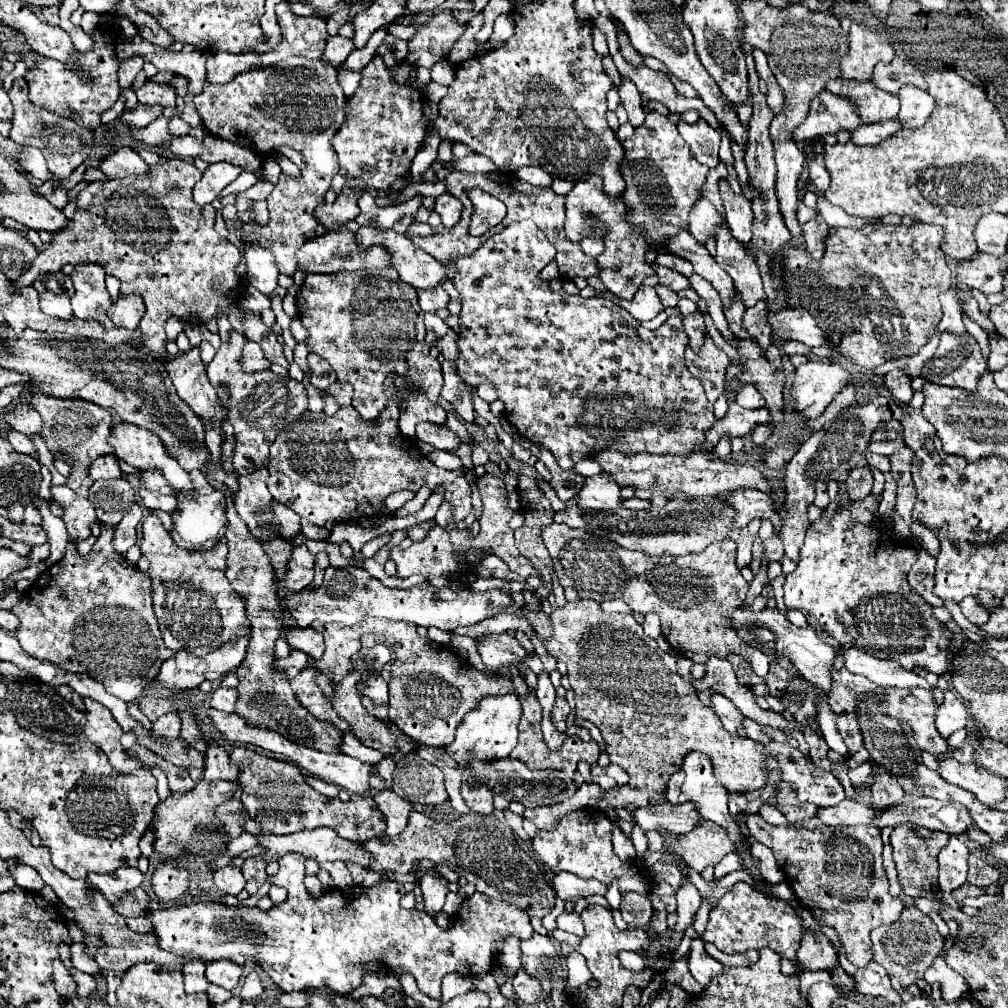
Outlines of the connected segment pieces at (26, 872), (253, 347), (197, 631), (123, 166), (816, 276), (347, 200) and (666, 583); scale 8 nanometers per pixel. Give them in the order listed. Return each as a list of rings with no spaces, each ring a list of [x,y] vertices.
[[[18,864],[18,866],[16,866],[14,870],[10,870],[10,872],[12,872],[14,882],[16,882],[22,890],[26,890],[26,892],[40,892],[40,890],[44,888],[44,882],[42,882],[40,874],[38,874],[34,868],[26,866],[26,864]]]
[[[246,342],[244,348],[242,348],[242,356],[240,356],[240,362],[242,362],[242,370],[244,372],[260,372],[260,370],[266,370],[270,368],[270,362],[264,358],[262,354],[262,348],[254,342]]]
[[[150,514],[144,524],[142,524],[142,544],[140,544],[142,554],[150,560],[150,582],[152,582],[152,606],[154,614],[158,618],[158,626],[162,632],[162,640],[166,642],[168,648],[172,650],[186,650],[188,654],[202,656],[210,650],[220,648],[224,642],[238,640],[248,634],[248,618],[246,618],[246,608],[242,606],[242,598],[230,588],[230,582],[226,580],[226,544],[216,544],[212,550],[206,552],[188,552],[180,550],[176,542],[170,538],[168,530],[162,526],[160,518],[156,514]]]
[[[116,144],[116,154],[102,160],[100,170],[108,178],[124,178],[124,176],[146,176],[150,172],[148,164],[140,158],[138,152],[134,152],[128,146]]]
[[[876,220],[862,228],[830,228],[822,260],[814,260],[804,246],[786,246],[780,254],[780,280],[784,292],[788,292],[788,308],[802,306],[814,314],[826,342],[830,342],[844,360],[864,370],[874,370],[888,360],[918,354],[942,320],[938,294],[956,284],[946,256],[940,250],[940,240],[942,228],[934,224],[892,226]]]
[[[342,192],[334,204],[320,204],[316,210],[316,218],[318,222],[330,230],[330,226],[334,224],[344,224],[348,220],[354,220],[360,214],[358,208],[358,196],[360,192]]]
[[[554,522],[542,528],[542,542],[554,560],[554,570],[564,588],[572,586],[580,598],[594,602],[618,596],[634,612],[656,612],[662,620],[664,638],[678,656],[706,662],[710,656],[742,654],[742,640],[726,622],[726,614],[742,606],[748,592],[748,582],[736,566],[736,544],[732,540],[712,542],[706,550],[686,556],[658,558],[624,550],[616,542]]]

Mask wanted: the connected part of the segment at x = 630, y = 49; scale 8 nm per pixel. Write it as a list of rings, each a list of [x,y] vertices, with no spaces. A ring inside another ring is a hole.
[[[620,30],[620,32],[618,32],[618,40],[620,40],[622,56],[624,56],[630,64],[640,66],[640,64],[642,64],[642,54],[638,54],[638,52],[634,50],[634,46],[630,46],[630,40],[628,40],[628,36],[626,36],[626,32],[624,32],[624,30]]]

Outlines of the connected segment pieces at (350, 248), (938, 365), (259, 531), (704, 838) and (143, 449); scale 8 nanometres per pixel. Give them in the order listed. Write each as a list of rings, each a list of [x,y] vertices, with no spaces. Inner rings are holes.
[[[340,228],[338,232],[332,234],[322,234],[314,240],[308,240],[300,246],[298,254],[296,254],[296,262],[298,262],[298,270],[304,274],[334,274],[340,270],[362,270],[362,268],[388,268],[390,266],[390,256],[386,254],[386,250],[382,250],[382,246],[372,246],[372,250],[368,250],[368,254],[360,254],[358,246],[354,244],[354,232]]]
[[[944,332],[932,360],[922,366],[920,376],[940,386],[974,390],[984,370],[986,362],[976,340],[968,332],[962,336]]]
[[[258,466],[254,474],[240,476],[238,478],[240,490],[234,496],[234,504],[240,518],[248,524],[252,534],[260,540],[278,536],[278,520],[270,512],[272,494],[266,488],[266,478],[268,478],[266,466]]]
[[[702,820],[692,832],[672,840],[670,846],[672,852],[686,860],[686,864],[696,872],[702,872],[708,864],[718,864],[722,856],[736,850],[736,844],[730,842],[726,830],[710,820]]]
[[[118,422],[110,432],[110,446],[114,448],[114,454],[120,460],[136,468],[162,470],[164,478],[178,492],[188,492],[192,488],[188,472],[172,456],[168,456],[164,444],[154,432],[126,422]]]

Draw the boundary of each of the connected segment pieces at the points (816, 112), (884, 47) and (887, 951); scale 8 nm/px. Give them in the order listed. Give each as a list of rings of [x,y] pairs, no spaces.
[[[822,90],[810,100],[810,112],[802,126],[794,130],[794,142],[820,138],[824,134],[836,134],[842,128],[852,132],[858,126],[862,126],[862,120],[858,118],[854,102]]]
[[[852,24],[848,54],[840,62],[840,78],[866,82],[872,76],[874,66],[878,62],[890,62],[890,58],[894,58],[894,48],[886,42],[880,30]]]
[[[916,906],[904,908],[900,918],[890,926],[880,926],[872,932],[872,950],[874,950],[874,962],[884,966],[888,976],[892,978],[894,990],[904,990],[916,980],[924,978],[924,972],[932,966],[936,954],[942,950],[944,938],[936,930],[936,924],[920,912]]]

